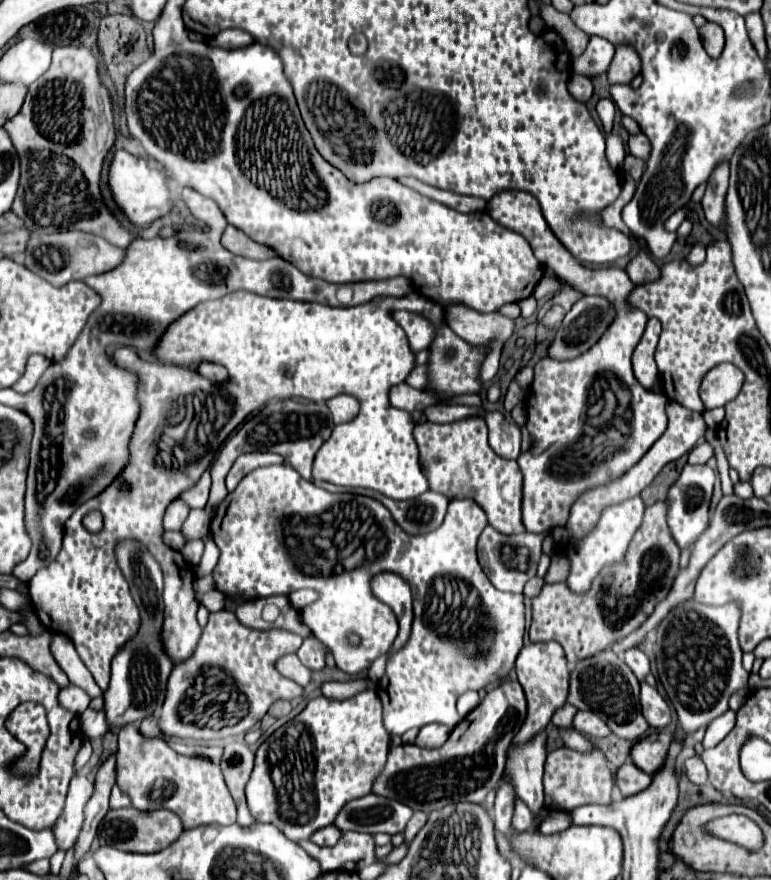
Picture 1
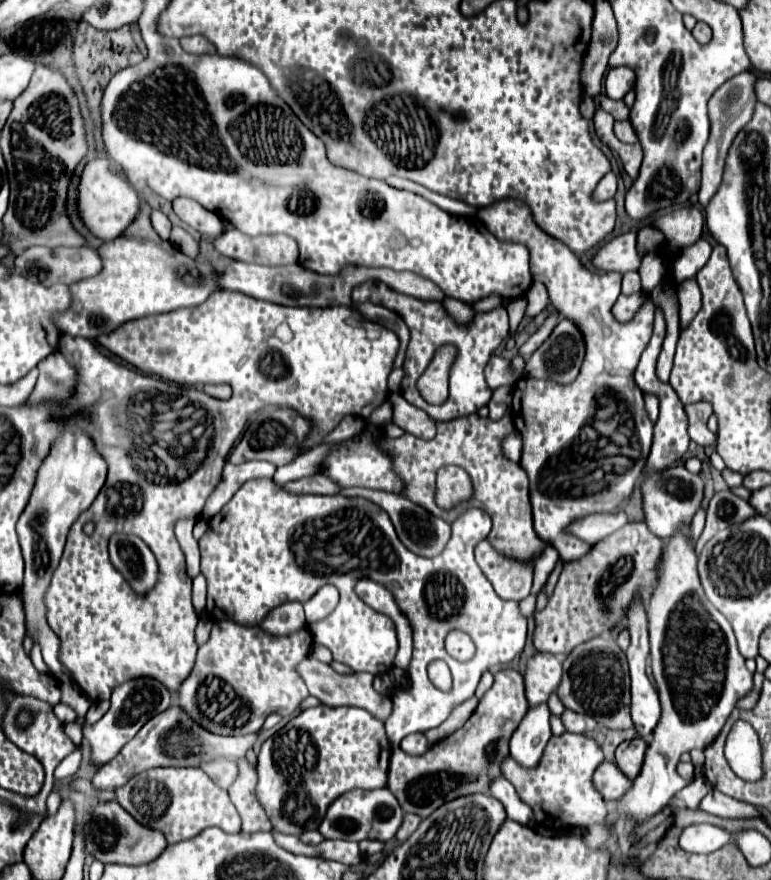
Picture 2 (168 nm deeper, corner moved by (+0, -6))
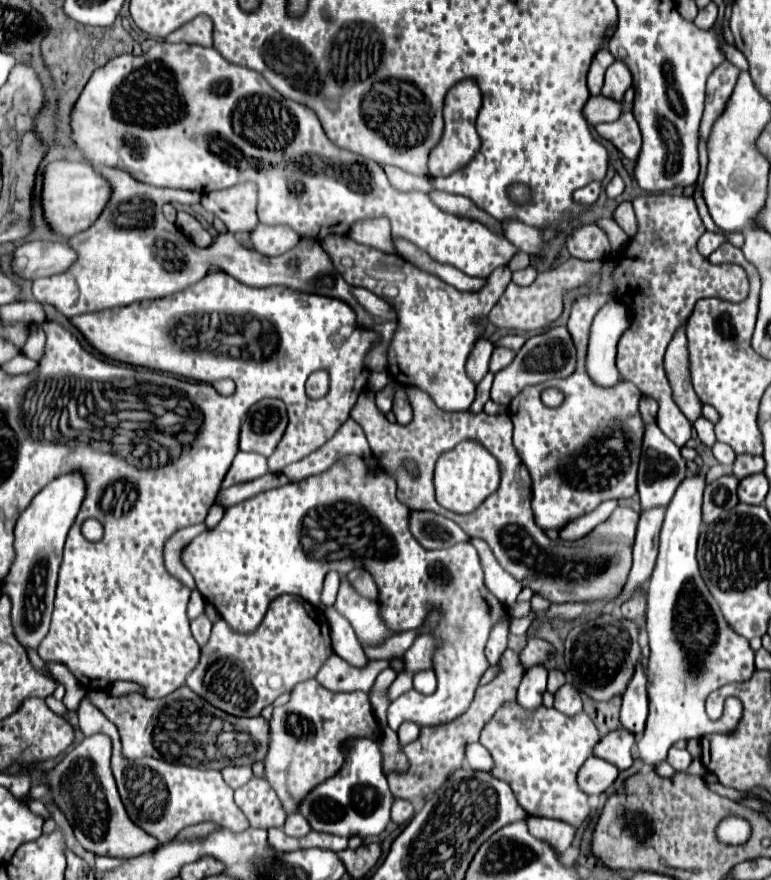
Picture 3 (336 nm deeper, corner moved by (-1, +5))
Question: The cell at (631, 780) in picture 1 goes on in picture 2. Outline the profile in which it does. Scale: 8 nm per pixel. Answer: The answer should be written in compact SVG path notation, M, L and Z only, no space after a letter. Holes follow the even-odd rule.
M607 761L595 771L593 783L605 801L621 799L623 793L627 793L633 785L633 781L629 777L625 777L615 763L607 763Z

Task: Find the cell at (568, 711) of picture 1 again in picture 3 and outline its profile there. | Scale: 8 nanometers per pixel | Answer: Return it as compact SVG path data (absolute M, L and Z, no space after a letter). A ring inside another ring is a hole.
M550 670L550 672L548 672L548 692L554 694L562 684L566 684L564 672L560 672L560 670Z

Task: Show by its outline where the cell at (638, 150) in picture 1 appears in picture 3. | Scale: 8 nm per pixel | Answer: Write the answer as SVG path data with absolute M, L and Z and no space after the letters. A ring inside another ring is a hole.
M590 96L590 100L584 106L584 118L590 126L596 126L600 122L614 122L624 112L620 102L614 102L604 96Z

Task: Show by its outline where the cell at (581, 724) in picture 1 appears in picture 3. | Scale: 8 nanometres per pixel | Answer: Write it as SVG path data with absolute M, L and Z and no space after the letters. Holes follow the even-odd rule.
M564 684L556 694L554 694L554 708L562 714L578 714L582 710L582 698L574 686Z

